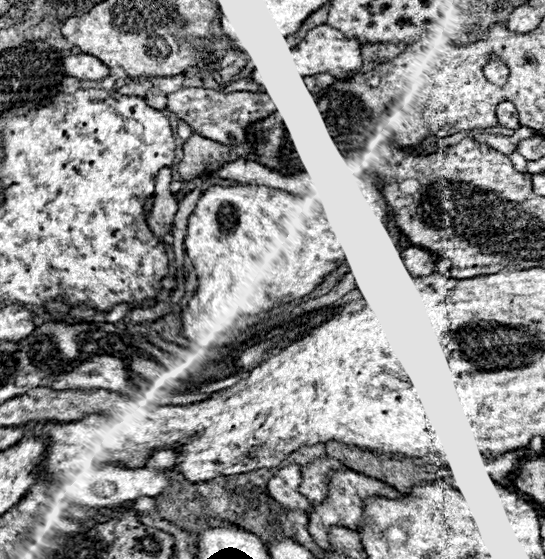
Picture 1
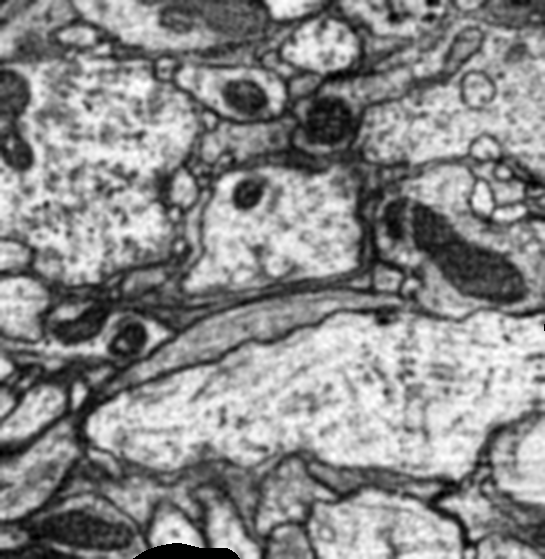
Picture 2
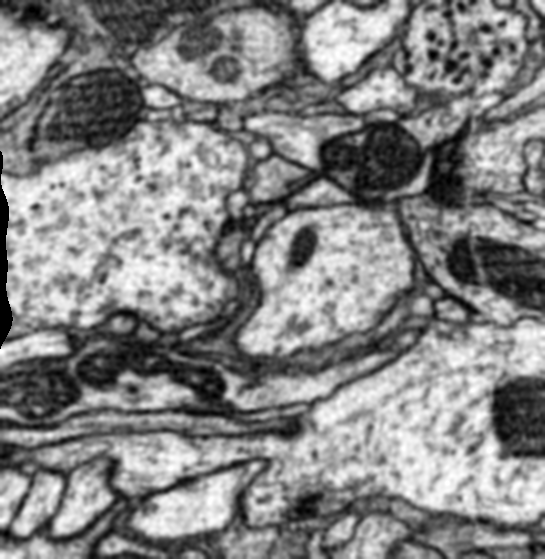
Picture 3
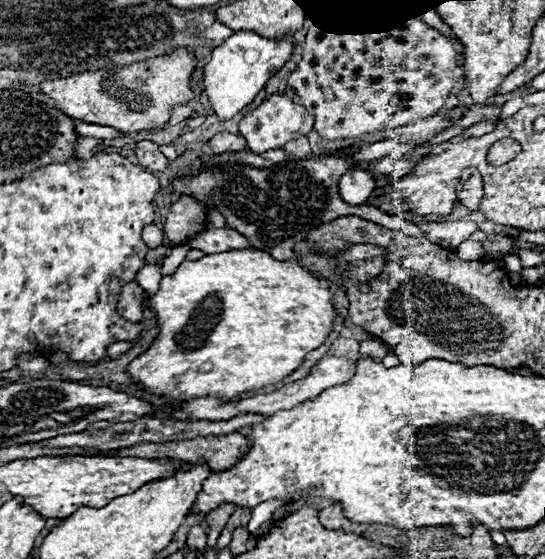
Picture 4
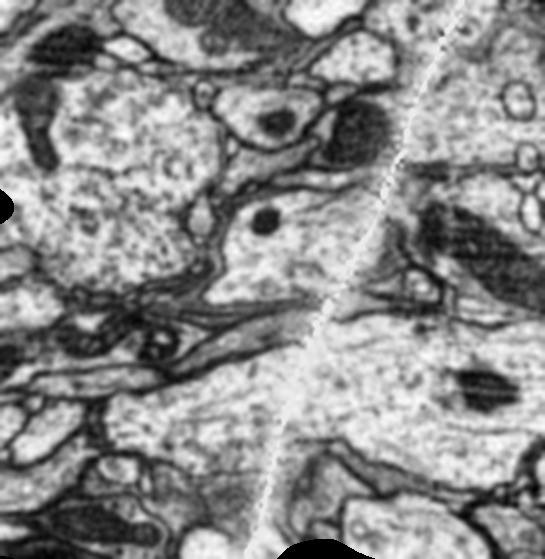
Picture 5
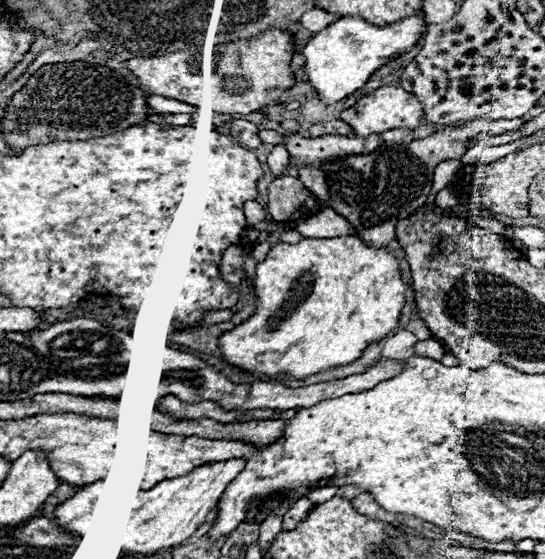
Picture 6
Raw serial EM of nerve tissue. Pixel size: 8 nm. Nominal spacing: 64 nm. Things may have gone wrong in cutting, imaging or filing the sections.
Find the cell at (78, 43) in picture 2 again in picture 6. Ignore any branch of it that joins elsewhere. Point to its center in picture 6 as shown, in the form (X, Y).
(163, 105)

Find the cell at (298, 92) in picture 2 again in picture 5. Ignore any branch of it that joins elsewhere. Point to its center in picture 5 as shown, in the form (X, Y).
(338, 94)

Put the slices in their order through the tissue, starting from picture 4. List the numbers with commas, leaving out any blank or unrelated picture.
4, 6, 3, 1, 5, 2

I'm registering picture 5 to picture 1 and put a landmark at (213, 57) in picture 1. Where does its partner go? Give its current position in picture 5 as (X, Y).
(272, 47)

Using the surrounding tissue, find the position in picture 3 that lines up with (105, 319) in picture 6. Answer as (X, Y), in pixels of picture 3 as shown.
(136, 335)

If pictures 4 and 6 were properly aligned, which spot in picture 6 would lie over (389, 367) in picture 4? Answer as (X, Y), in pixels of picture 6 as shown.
(444, 365)

